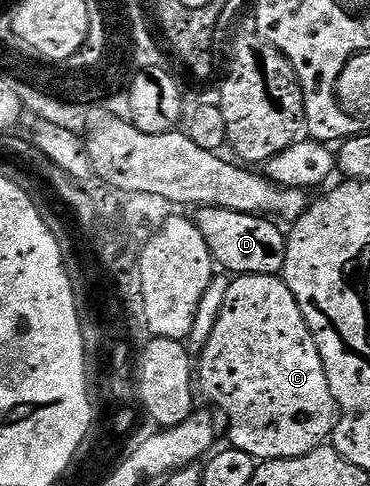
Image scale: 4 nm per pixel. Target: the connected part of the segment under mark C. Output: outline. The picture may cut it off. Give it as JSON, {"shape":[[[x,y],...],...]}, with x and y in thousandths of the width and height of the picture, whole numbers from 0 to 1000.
{"shape":[[[684,566],[681,570],[638,568],[624,580],[619,599],[608,599],[608,632],[597,632],[597,648],[586,656],[586,673],[576,673],[576,689],[565,689],[565,706],[554,706],[546,726],[532,735],[532,784],[559,807],[559,817],[576,831],[592,833],[597,848],[614,856],[614,891],[624,897],[622,914],[638,924],[684,936],[703,951],[746,949],[762,940],[811,940],[835,928],[846,928],[862,916],[876,914],[897,897],[911,864],[911,835],[905,815],[895,809],[889,780],[878,772],[873,741],[862,728],[862,716],[851,710],[851,693],[841,687],[841,675],[824,665],[814,648],[814,632],[781,599],[781,591],[765,580],[762,568],[719,570],[716,566]]]}

